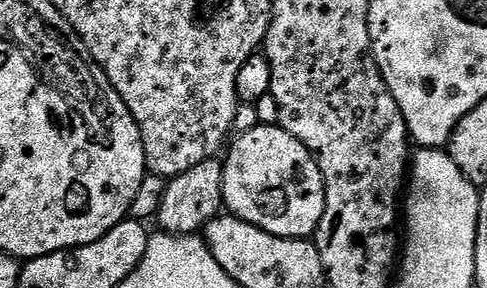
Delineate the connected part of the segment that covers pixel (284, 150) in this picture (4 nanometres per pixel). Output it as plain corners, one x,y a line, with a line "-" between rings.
258,124
255,129
238,134
226,153
223,161
223,203
234,216
278,237
307,239
314,234
321,223
321,215
325,215
325,183
318,161
297,138
279,125

